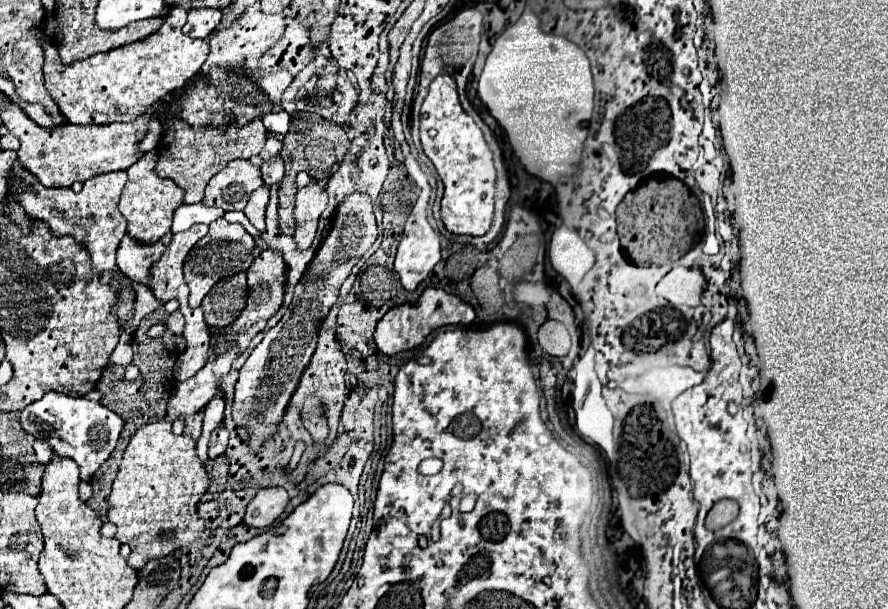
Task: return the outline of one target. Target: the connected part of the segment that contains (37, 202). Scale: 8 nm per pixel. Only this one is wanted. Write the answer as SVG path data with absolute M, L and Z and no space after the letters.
M20 162L14 164L12 172L10 172L10 180L14 178L14 170L18 170L18 174L22 174L22 180L26 182L26 190L22 190L22 198L18 198L24 206L24 210L34 216L36 220L42 220L48 224L48 228L52 230L54 236L62 238L62 236L72 236L76 240L76 244L84 246L92 258L92 270L94 274L102 276L104 272L112 274L110 280L110 288L118 294L116 302L112 306L112 314L116 316L118 322L118 330L120 330L120 340L118 346L114 348L114 354L110 356L110 364L130 364L132 360L132 346L130 346L130 338L132 334L124 328L126 322L134 316L134 302L136 302L136 294L132 286L124 286L120 280L124 278L122 272L116 266L116 250L120 240L126 234L126 218L122 218L120 210L118 210L118 202L120 202L120 194L122 194L122 186L128 182L128 174L126 170L118 170L118 172L110 172L110 174L100 174L98 178L88 178L84 182L82 192L72 192L70 188L46 188L38 182L38 178L34 178L34 174L30 174L28 170L22 168Z

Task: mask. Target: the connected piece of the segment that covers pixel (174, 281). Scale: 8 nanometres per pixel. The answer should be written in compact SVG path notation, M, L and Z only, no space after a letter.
M194 224L192 228L174 234L166 254L154 264L152 270L152 282L150 290L158 300L170 300L176 298L180 302L182 314L192 312L188 306L188 286L182 276L182 264L186 254L192 250L192 246L208 234L208 224Z

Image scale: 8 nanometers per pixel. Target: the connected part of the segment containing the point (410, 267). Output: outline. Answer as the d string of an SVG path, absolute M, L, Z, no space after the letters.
M402 140L402 154L404 154L404 158L406 158L408 174L412 176L412 180L414 180L416 186L420 188L420 196L418 196L418 200L414 202L412 212L410 212L410 216L408 216L408 220L406 220L406 226L404 226L400 244L398 244L396 260L394 260L394 270L396 270L396 274L400 276L402 286L404 286L408 292L412 292L412 290L416 290L416 286L428 276L428 272L438 264L438 260L440 260L440 240L438 240L438 234L432 230L432 226L430 226L428 220L426 220L426 206L428 206L428 198L430 198L430 184L428 184L426 176L422 174L418 162L416 162L414 156L410 154L410 148L408 148L406 140Z

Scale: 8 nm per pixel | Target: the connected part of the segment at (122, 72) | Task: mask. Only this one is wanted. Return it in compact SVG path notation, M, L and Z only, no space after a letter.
M172 8L170 14L168 14L168 20L162 24L162 28L158 32L146 36L144 40L138 40L138 42L132 42L132 44L114 48L114 50L104 52L104 54L94 54L94 56L90 56L86 60L80 60L80 62L74 62L70 66L64 66L60 62L58 52L56 52L56 46L48 42L48 38L44 33L40 40L44 48L44 82L46 82L46 90L52 96L52 100L58 104L60 112L72 124L88 126L88 124L134 122L156 100L164 98L166 94L170 94L174 90L178 90L190 78L194 78L194 74L200 72L200 66L208 58L208 42L186 36L182 32L182 26L184 24L186 24L186 10Z

